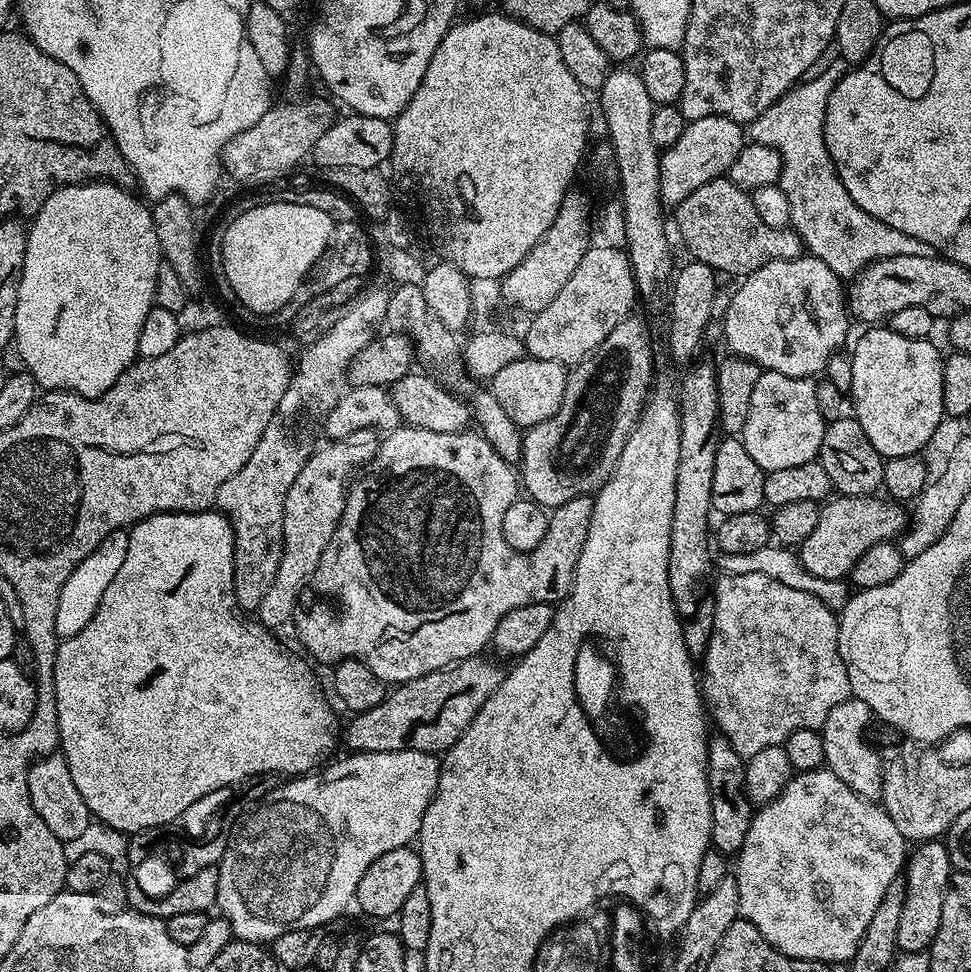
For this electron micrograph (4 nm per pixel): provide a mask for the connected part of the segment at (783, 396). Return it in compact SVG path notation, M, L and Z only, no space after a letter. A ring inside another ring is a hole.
M761 371L758 386L754 386L754 394L750 397L750 414L746 414L742 439L750 458L754 458L765 473L816 460L825 427L822 410L818 410L815 379Z

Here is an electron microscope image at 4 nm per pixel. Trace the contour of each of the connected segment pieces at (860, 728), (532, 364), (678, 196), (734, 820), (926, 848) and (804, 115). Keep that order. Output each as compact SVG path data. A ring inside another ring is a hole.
M855 698L844 700L834 710L830 710L830 718L826 718L822 735L824 738L824 762L827 771L832 772L850 790L854 790L866 800L875 801L882 790L884 781L884 764L882 756L875 752L870 745L864 741L863 732L867 730L868 723L873 723L874 717L866 702Z
M530 355L522 360L510 362L510 366L502 366L498 374L490 377L490 391L498 398L498 406L506 410L510 422L514 422L521 430L538 426L538 422L546 422L562 406L562 398L566 394L566 382L569 369L558 362L546 362Z
M725 116L698 118L685 123L682 138L663 149L660 157L661 205L681 204L690 194L694 194L694 190L698 190L698 186L706 186L706 182L721 179L730 170L745 143L746 136L741 125L735 120L727 120Z
M716 734L708 742L708 789L710 790L710 818L712 819L711 847L725 854L739 853L752 825L754 805L744 785L745 757L739 756L723 734Z
M939 839L926 840L915 845L916 848L906 860L906 902L902 904L902 918L898 922L897 949L901 953L927 953L938 934L942 922L942 902L946 898L948 881L953 874L952 863L948 857L948 845Z
M833 58L828 65L826 64L815 74L801 80L785 96L778 98L778 102L771 104L757 120L751 121L746 128L747 135L755 143L766 144L771 148L777 148L780 152L782 170L779 186L786 194L786 202L790 202L794 230L803 239L805 249L822 262L826 262L826 266L830 266L836 276L841 278L855 277L869 264L876 264L879 260L886 258L899 256L930 258L934 253L929 244L918 238L910 238L910 234L902 234L902 230L894 230L894 226L886 226L886 222L878 222L878 218L866 214L866 210L862 210L862 206L858 206L858 202L854 202L854 198L846 194L846 186L842 186L842 178L838 178L836 164L832 161L832 155L824 141L824 111L834 86L850 71L850 65L839 58Z

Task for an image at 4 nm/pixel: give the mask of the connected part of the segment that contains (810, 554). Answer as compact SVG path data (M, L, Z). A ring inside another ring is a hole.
M873 494L870 496L837 495L829 499L821 507L818 526L814 526L812 533L798 545L798 555L805 570L818 578L844 580L851 573L854 562L858 562L858 558L862 558L862 554L866 554L870 546L895 541L900 533L909 527L909 513L904 513L899 503L889 502L887 499L879 500L880 498L879 495Z

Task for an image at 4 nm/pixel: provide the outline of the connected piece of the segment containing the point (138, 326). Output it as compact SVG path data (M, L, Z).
M93 182L91 184L67 184L59 188L40 207L30 227L27 229L26 258L22 266L22 278L18 286L18 302L16 303L16 331L14 333L14 349L24 359L23 367L35 378L37 385L44 390L57 392L77 392L79 396L101 396L123 372L132 365L138 356L138 334L142 334L142 322L146 322L146 314L154 307L156 298L156 275L162 263L162 249L158 242L156 227L152 221L152 209L143 204L136 196L128 193L127 187L111 182Z

